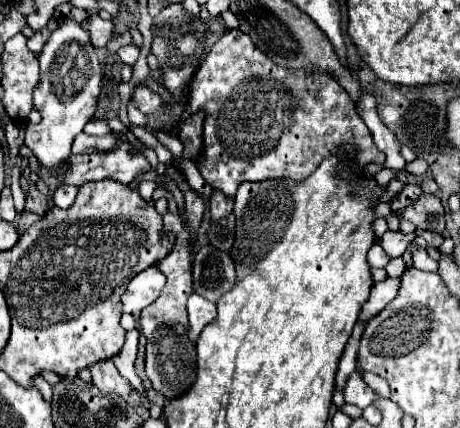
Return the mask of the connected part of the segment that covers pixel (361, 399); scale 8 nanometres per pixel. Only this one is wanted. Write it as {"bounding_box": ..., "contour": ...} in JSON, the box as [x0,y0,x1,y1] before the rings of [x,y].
{"bounding_box":[344,373,380,409],"contour":[[[352,373],[346,383],[346,389],[344,389],[344,399],[346,399],[346,403],[366,409],[368,405],[376,403],[380,399],[380,395],[362,381],[360,373]]]}

